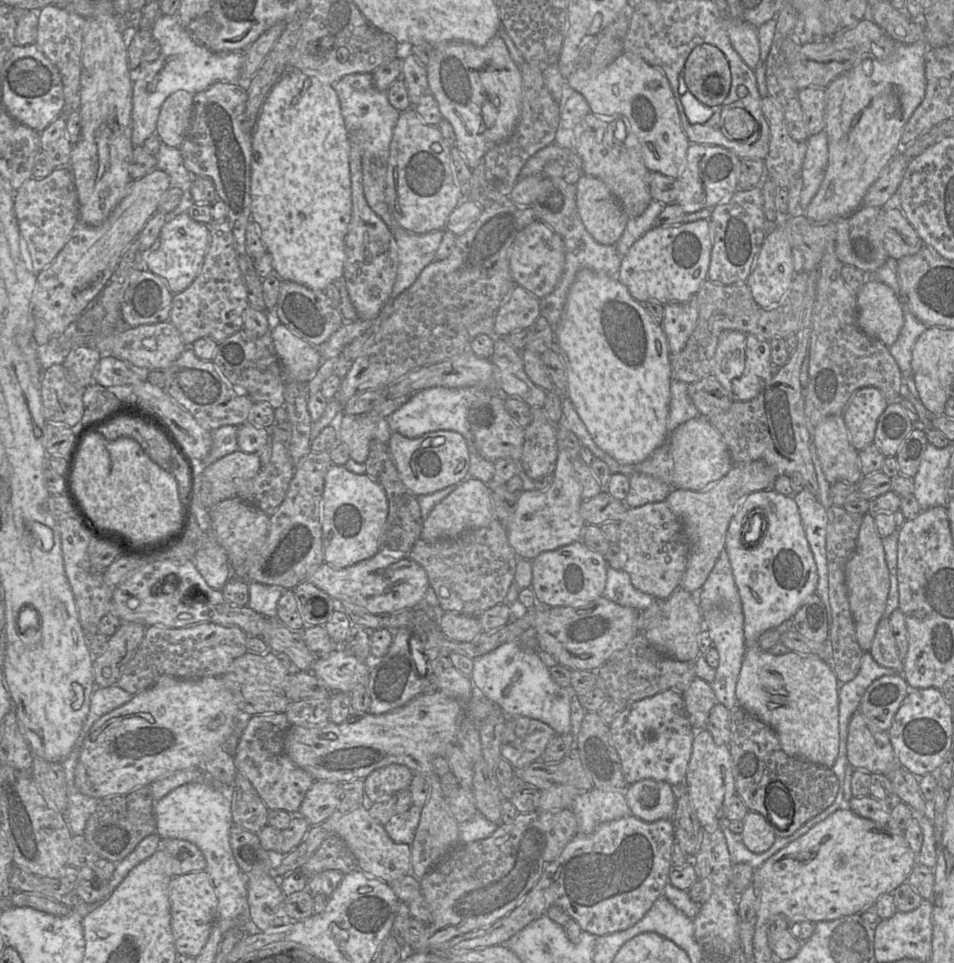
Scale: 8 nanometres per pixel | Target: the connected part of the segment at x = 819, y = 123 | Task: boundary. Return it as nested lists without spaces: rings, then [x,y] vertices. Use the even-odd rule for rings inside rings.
[[[807,87],[800,89],[797,93],[809,136],[825,128],[825,88]]]

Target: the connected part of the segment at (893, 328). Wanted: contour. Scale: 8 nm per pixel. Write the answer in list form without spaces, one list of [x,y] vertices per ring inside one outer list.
[[[867,279],[856,295],[857,322],[859,328],[868,337],[877,339],[887,347],[893,345],[903,327],[903,305],[894,291],[885,283]]]

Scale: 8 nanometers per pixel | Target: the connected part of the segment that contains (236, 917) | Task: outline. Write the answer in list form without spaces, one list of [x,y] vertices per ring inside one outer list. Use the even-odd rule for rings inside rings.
[[[200,780],[181,785],[157,801],[153,815],[156,819],[156,833],[145,837],[130,854],[116,864],[107,885],[107,896],[136,865],[160,849],[161,840],[183,839],[195,844],[206,859],[206,872],[217,896],[218,925],[223,934],[238,924],[250,921],[247,876],[239,868],[230,844],[230,831],[234,824],[231,801],[211,782]]]

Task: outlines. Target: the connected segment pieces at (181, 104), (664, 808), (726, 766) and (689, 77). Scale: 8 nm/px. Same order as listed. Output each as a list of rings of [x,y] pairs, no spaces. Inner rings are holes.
[[[178,90],[164,101],[157,121],[156,134],[161,142],[180,147],[190,127],[194,109],[194,95]]]
[[[652,778],[639,780],[625,789],[630,814],[645,822],[672,819],[677,805],[676,787]]]
[[[706,729],[696,731],[692,743],[692,753],[685,775],[687,787],[696,816],[703,829],[713,832],[726,823],[726,810],[731,798],[736,794],[732,771],[732,759],[728,745],[718,745]]]
[[[708,43],[693,48],[685,61],[683,77],[688,92],[708,108],[720,106],[731,87],[731,71],[725,55]]]

